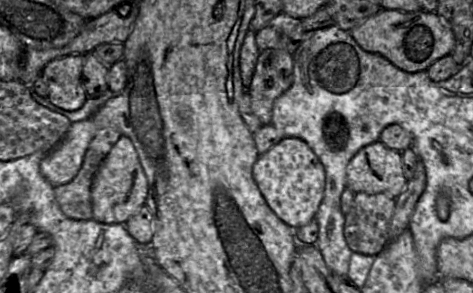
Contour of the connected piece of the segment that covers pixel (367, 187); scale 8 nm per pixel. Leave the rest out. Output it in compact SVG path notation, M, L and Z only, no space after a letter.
M377 141L359 150L347 167L346 187L356 193L384 194L396 199L406 186L401 152L392 150Z

